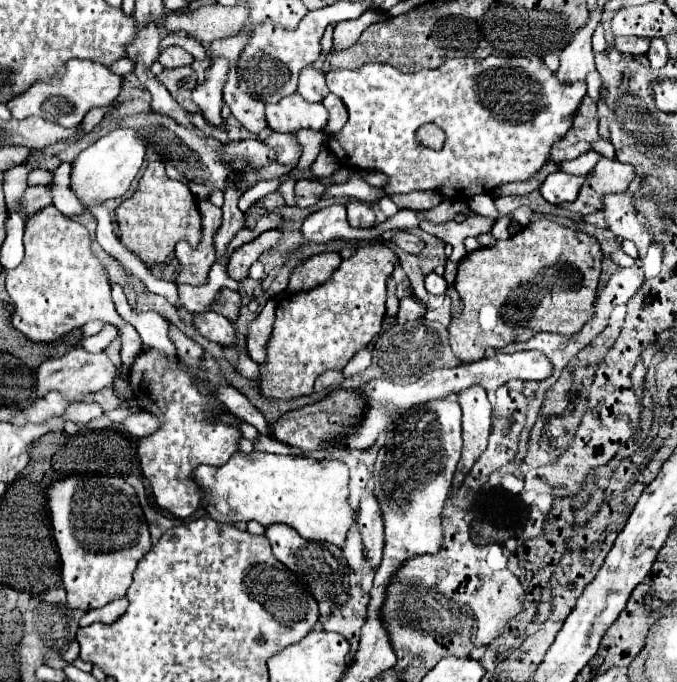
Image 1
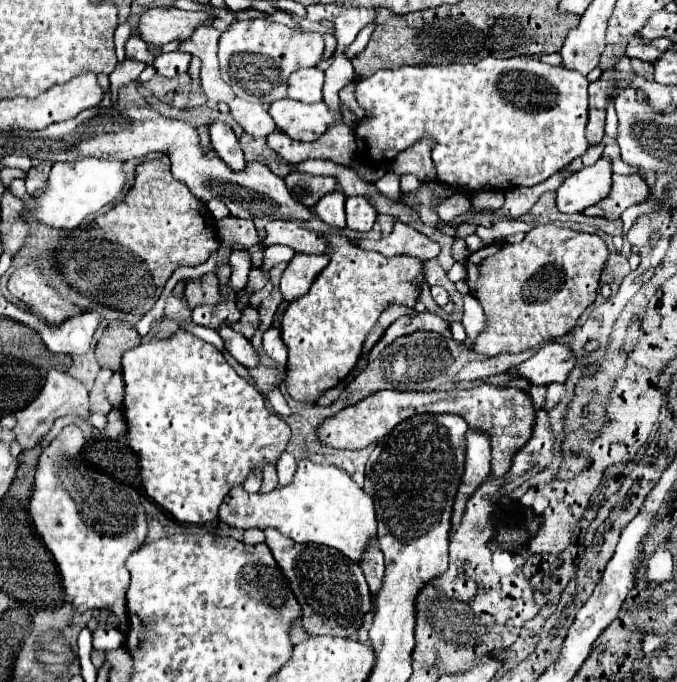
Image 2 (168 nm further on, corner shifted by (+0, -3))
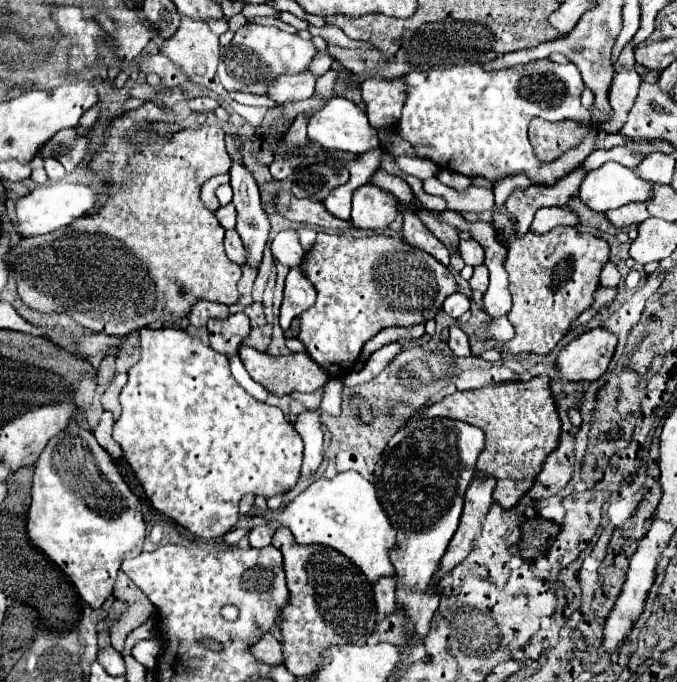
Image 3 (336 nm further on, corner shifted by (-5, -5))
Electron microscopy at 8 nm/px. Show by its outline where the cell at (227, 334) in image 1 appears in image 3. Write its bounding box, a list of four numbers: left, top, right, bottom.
[239,345,329,397]

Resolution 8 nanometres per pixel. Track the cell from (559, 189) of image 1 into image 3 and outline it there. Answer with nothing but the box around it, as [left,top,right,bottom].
[579,163,653,211]

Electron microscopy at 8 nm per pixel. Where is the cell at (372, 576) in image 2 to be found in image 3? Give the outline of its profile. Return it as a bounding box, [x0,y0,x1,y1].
[373,577,397,617]

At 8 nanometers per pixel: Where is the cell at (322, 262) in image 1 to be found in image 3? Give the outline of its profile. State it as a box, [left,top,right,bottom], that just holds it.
[279,267,315,331]

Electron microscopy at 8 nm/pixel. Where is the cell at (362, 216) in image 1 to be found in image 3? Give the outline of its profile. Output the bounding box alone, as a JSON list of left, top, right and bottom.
[351,183,397,229]

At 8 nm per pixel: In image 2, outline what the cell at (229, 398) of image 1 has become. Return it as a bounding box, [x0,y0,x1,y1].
[276,451,296,485]

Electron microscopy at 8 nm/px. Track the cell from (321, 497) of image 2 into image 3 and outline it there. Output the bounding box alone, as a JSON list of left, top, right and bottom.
[263,471,395,583]

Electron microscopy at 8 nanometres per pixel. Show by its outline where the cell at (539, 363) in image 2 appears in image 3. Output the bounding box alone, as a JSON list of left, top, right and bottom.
[559,327,615,381]

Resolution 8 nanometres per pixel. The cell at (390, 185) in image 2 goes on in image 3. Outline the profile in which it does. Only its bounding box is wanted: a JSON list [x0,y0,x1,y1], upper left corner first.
[395,157,441,181]

